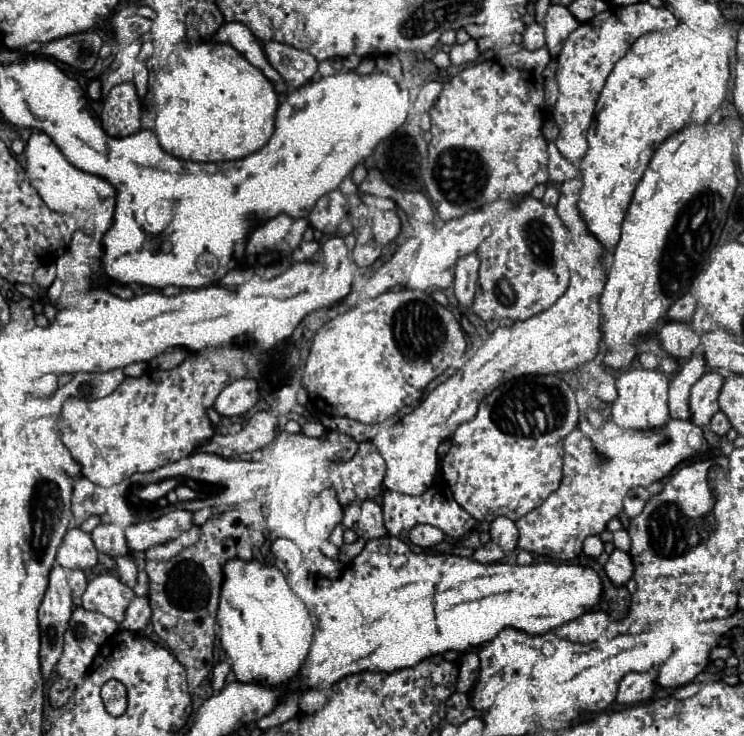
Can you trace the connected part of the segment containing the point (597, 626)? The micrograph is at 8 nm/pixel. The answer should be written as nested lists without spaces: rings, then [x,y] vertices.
[[[592,610],[582,614],[580,618],[556,628],[554,632],[560,638],[566,638],[570,642],[594,642],[600,638],[600,634],[608,626],[608,614],[604,610]]]

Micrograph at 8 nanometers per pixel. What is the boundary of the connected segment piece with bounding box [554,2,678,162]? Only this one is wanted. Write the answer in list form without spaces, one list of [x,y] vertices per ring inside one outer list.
[[[638,2],[630,6],[610,6],[608,10],[594,16],[590,22],[580,24],[566,40],[560,56],[558,56],[558,70],[556,82],[560,88],[558,102],[554,106],[554,120],[560,126],[560,136],[556,146],[560,154],[570,162],[580,162],[584,152],[588,150],[586,132],[594,120],[594,106],[600,98],[600,92],[606,84],[608,74],[612,72],[614,64],[630,50],[630,46],[646,32],[666,32],[678,24],[674,14],[660,6],[654,8],[648,2]]]

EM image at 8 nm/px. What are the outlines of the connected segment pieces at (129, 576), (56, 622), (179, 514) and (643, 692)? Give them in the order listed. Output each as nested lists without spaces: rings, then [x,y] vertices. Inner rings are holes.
[[[118,556],[114,558],[116,564],[118,564],[118,574],[120,574],[120,580],[124,584],[128,584],[128,588],[134,588],[136,586],[136,566],[130,558],[126,556]]]
[[[54,564],[50,572],[50,584],[46,596],[40,604],[40,632],[42,632],[42,648],[40,662],[44,678],[50,678],[60,654],[62,654],[62,636],[68,629],[72,616],[72,590],[68,584],[68,574],[60,564]]]
[[[174,510],[156,520],[144,520],[144,524],[132,524],[124,532],[126,532],[128,548],[144,552],[156,544],[180,536],[190,528],[192,528],[192,514],[184,510]]]
[[[650,670],[650,672],[644,672],[644,674],[636,674],[636,672],[630,672],[622,678],[620,682],[620,688],[618,688],[618,696],[616,696],[616,702],[618,704],[640,704],[640,702],[646,702],[654,688],[656,688],[656,672]]]

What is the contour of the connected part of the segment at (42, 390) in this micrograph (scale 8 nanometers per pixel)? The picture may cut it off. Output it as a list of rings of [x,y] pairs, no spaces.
[[[44,374],[38,382],[36,382],[36,390],[38,396],[48,396],[58,388],[58,376],[56,374]]]

